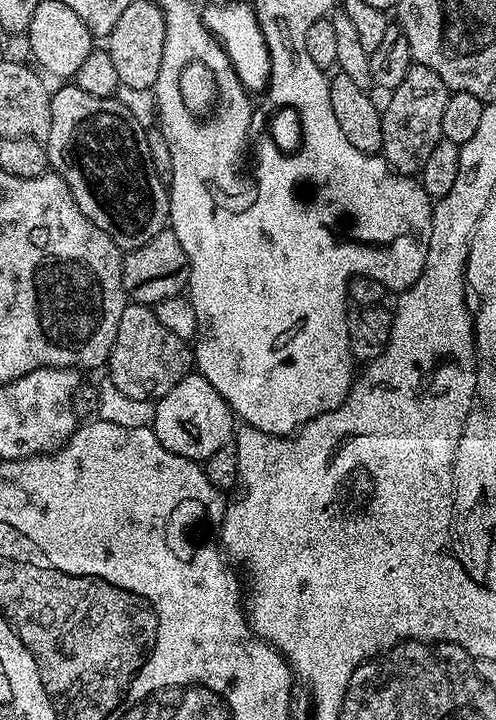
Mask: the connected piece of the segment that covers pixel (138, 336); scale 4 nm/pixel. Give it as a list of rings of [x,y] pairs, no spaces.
[[[125,303],[106,365],[107,379],[112,380],[122,394],[155,402],[170,394],[193,368],[194,352],[189,341],[178,338],[178,334],[170,334],[149,305]]]

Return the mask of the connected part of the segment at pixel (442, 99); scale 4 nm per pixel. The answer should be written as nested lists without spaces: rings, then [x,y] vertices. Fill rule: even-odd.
[[[413,63],[410,70],[406,70],[406,78],[398,87],[391,89],[388,105],[383,105],[380,121],[382,122],[382,146],[380,152],[385,160],[388,161],[388,167],[393,172],[398,172],[402,176],[415,177],[426,166],[426,158],[434,146],[442,139],[442,114],[446,111],[446,102],[449,98],[446,82],[434,70],[426,66]]]

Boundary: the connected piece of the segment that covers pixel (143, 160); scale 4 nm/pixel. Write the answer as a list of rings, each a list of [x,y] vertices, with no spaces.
[[[64,82],[60,89],[51,93],[50,102],[50,134],[46,137],[48,163],[51,171],[61,176],[70,186],[70,194],[74,194],[74,202],[78,202],[78,210],[105,232],[121,250],[131,250],[142,246],[142,242],[150,242],[154,234],[169,227],[168,188],[165,181],[158,178],[154,166],[150,162],[150,146],[148,133],[122,106],[122,102],[113,97],[94,98],[94,94],[86,94],[74,82]]]

